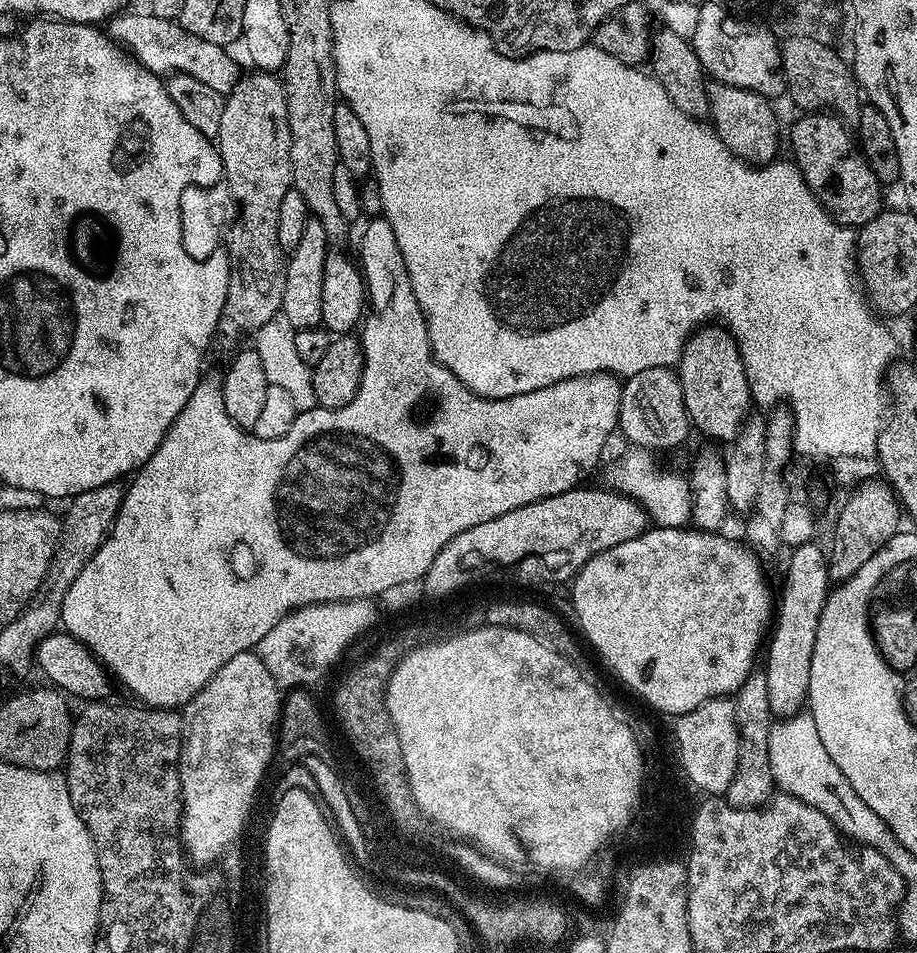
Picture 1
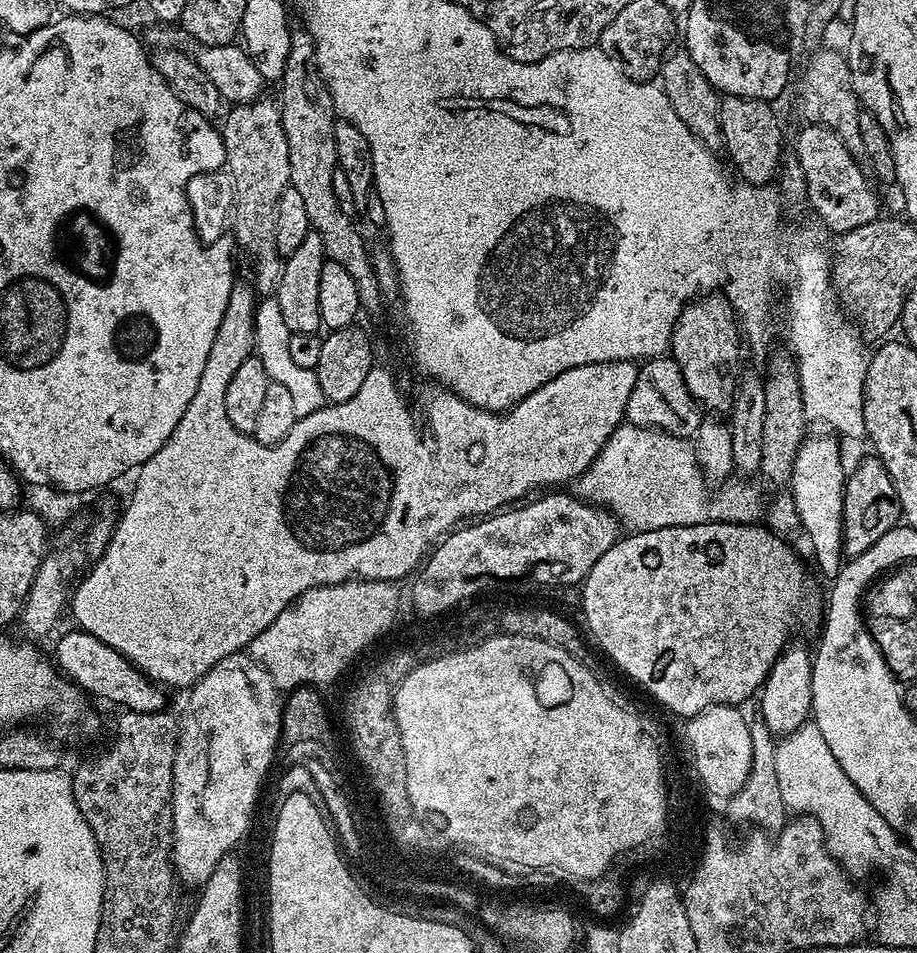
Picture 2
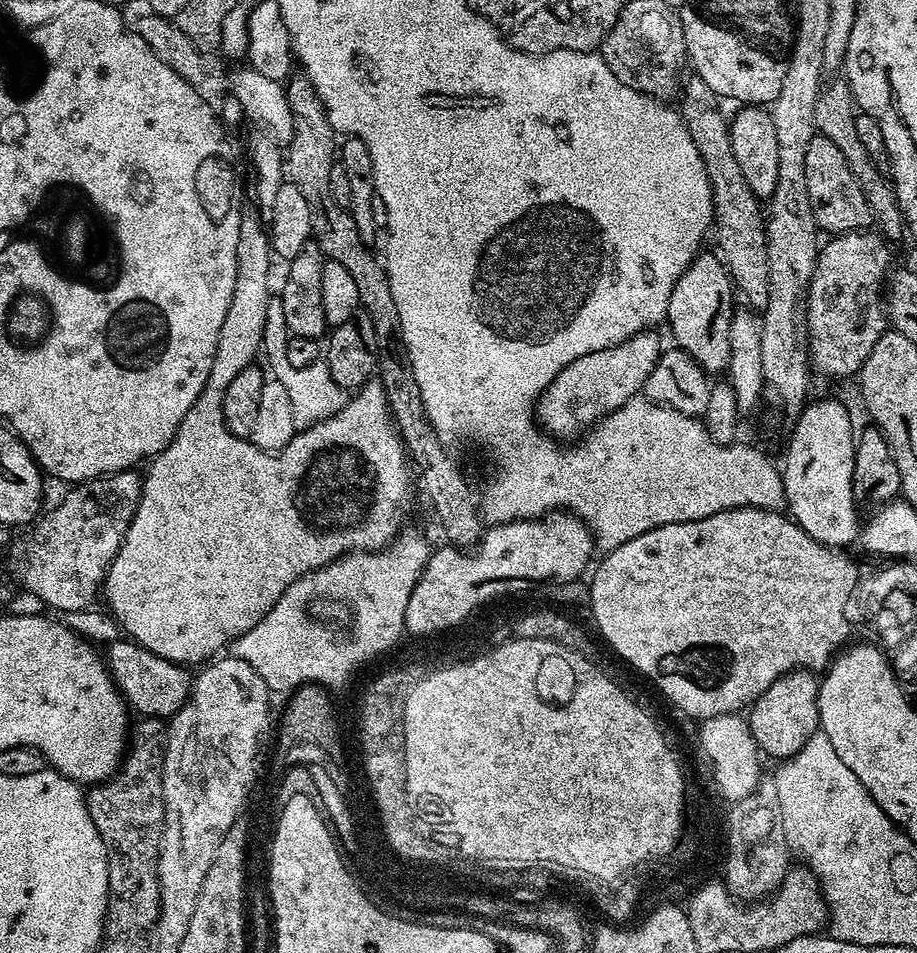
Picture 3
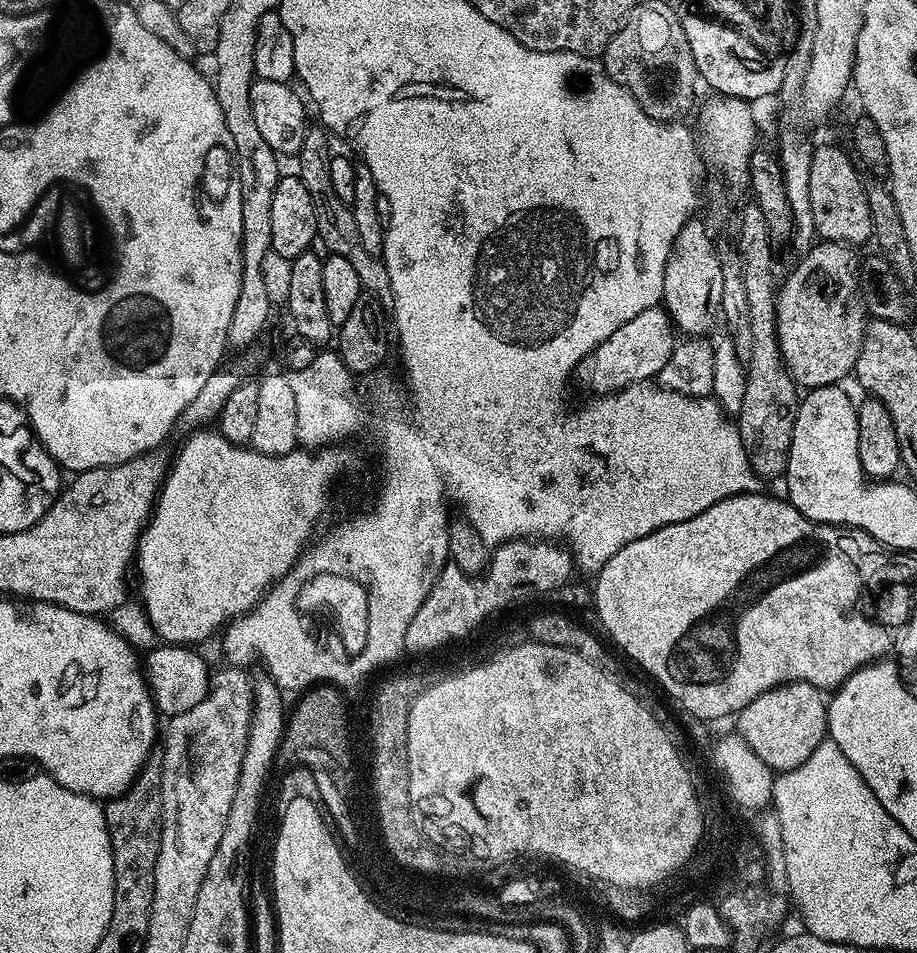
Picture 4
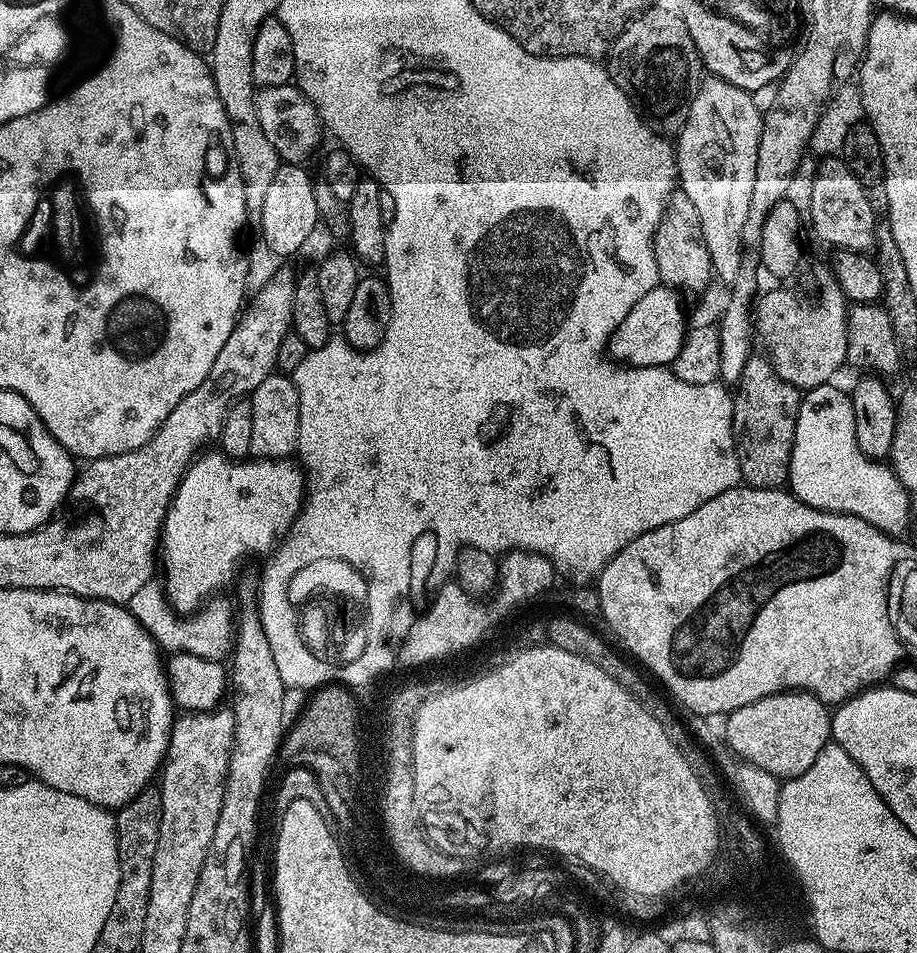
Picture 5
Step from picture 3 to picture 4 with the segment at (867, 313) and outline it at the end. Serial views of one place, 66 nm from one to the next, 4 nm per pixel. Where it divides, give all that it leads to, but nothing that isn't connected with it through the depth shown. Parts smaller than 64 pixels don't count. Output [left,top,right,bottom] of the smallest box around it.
[776,240,866,390]

